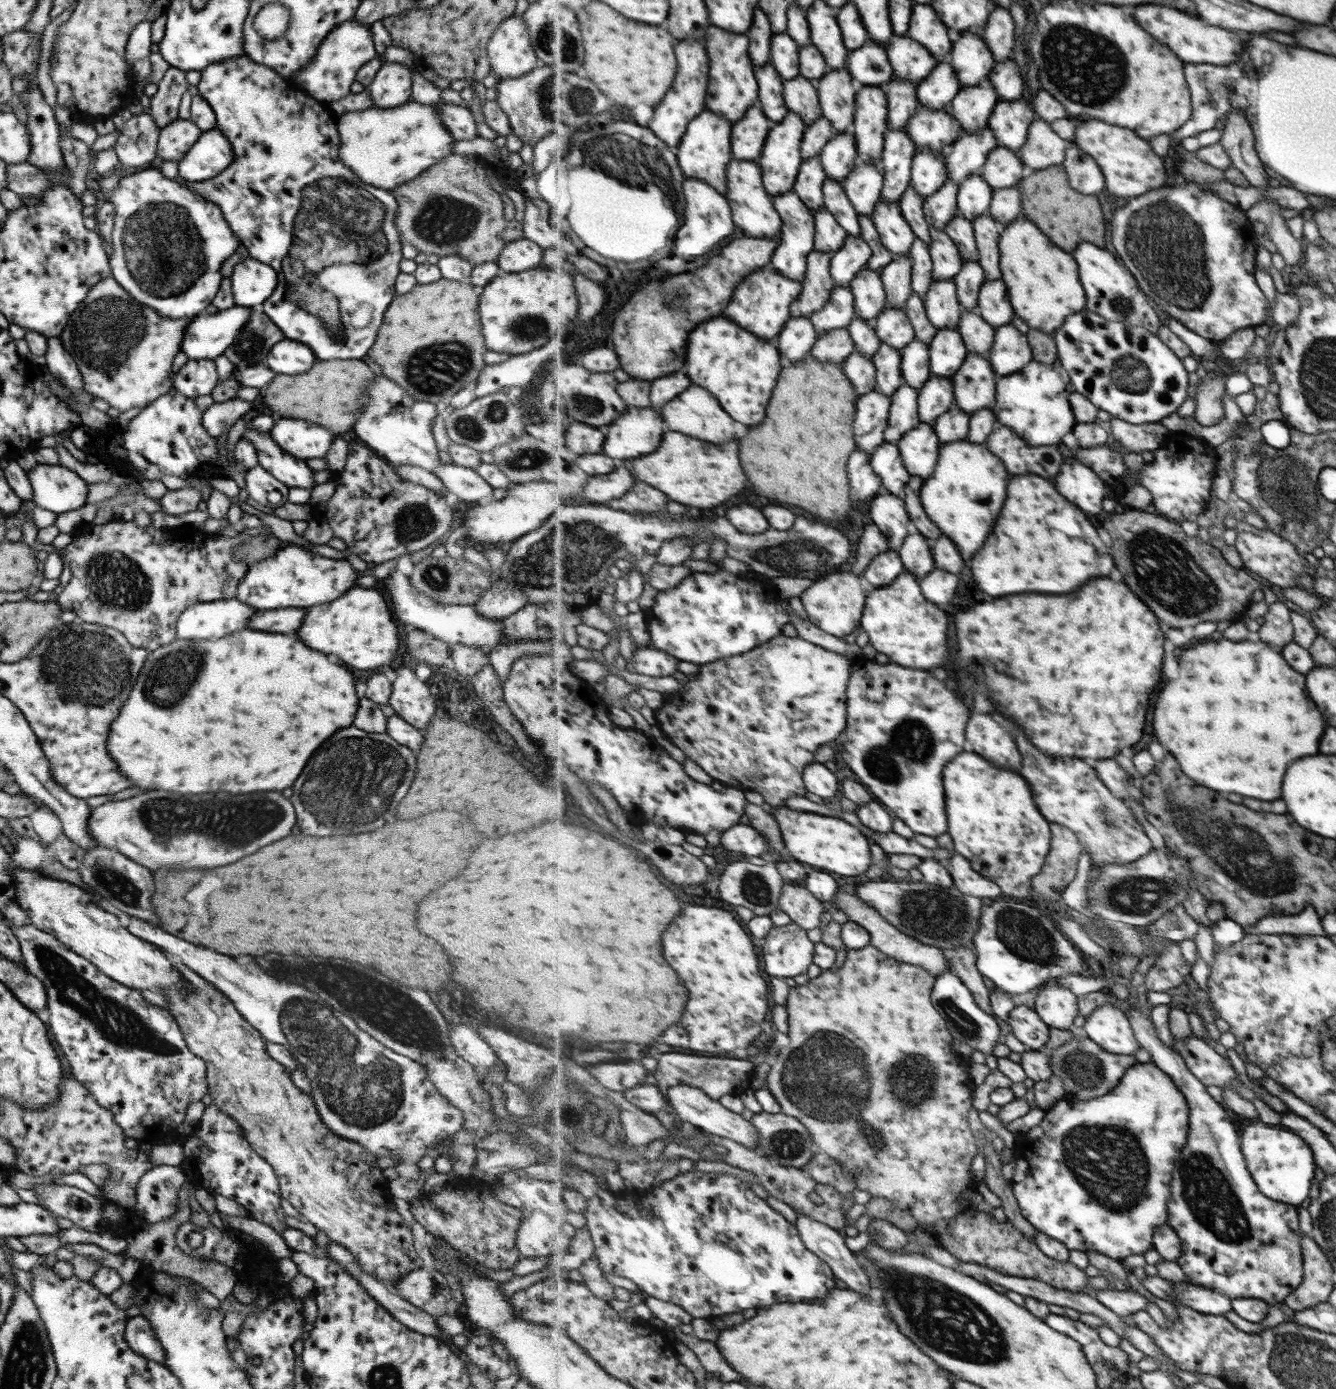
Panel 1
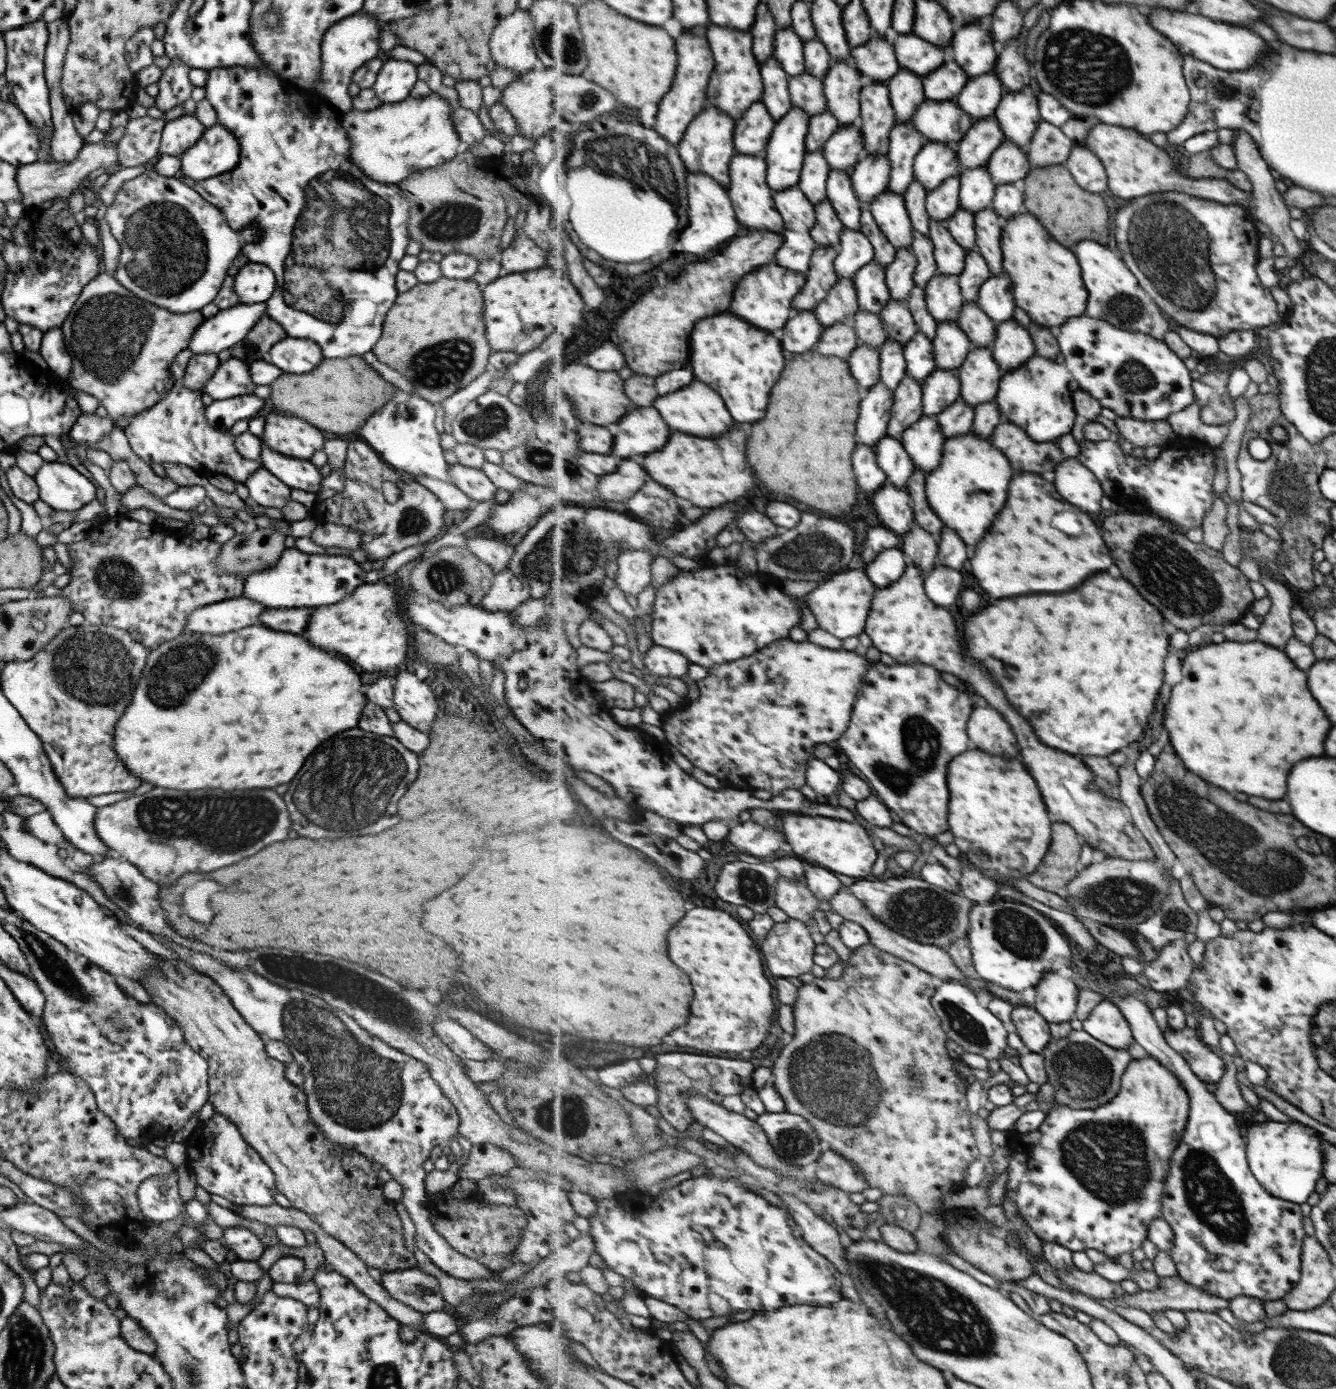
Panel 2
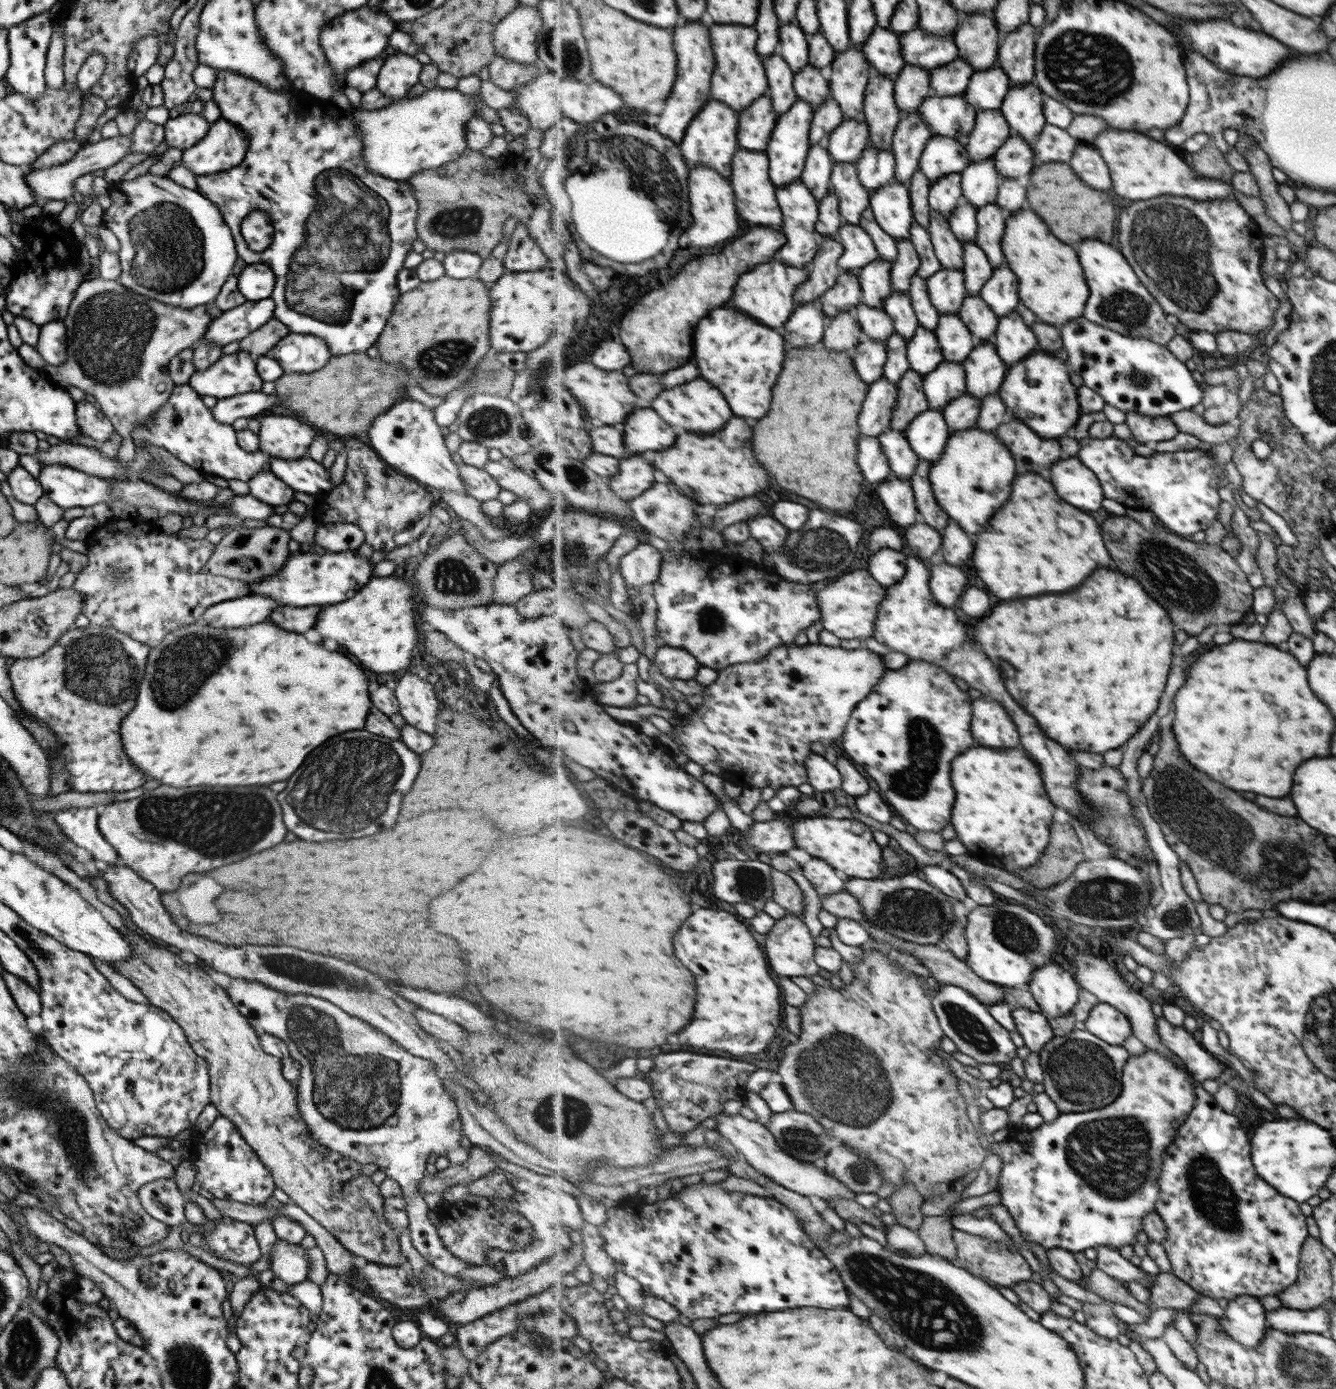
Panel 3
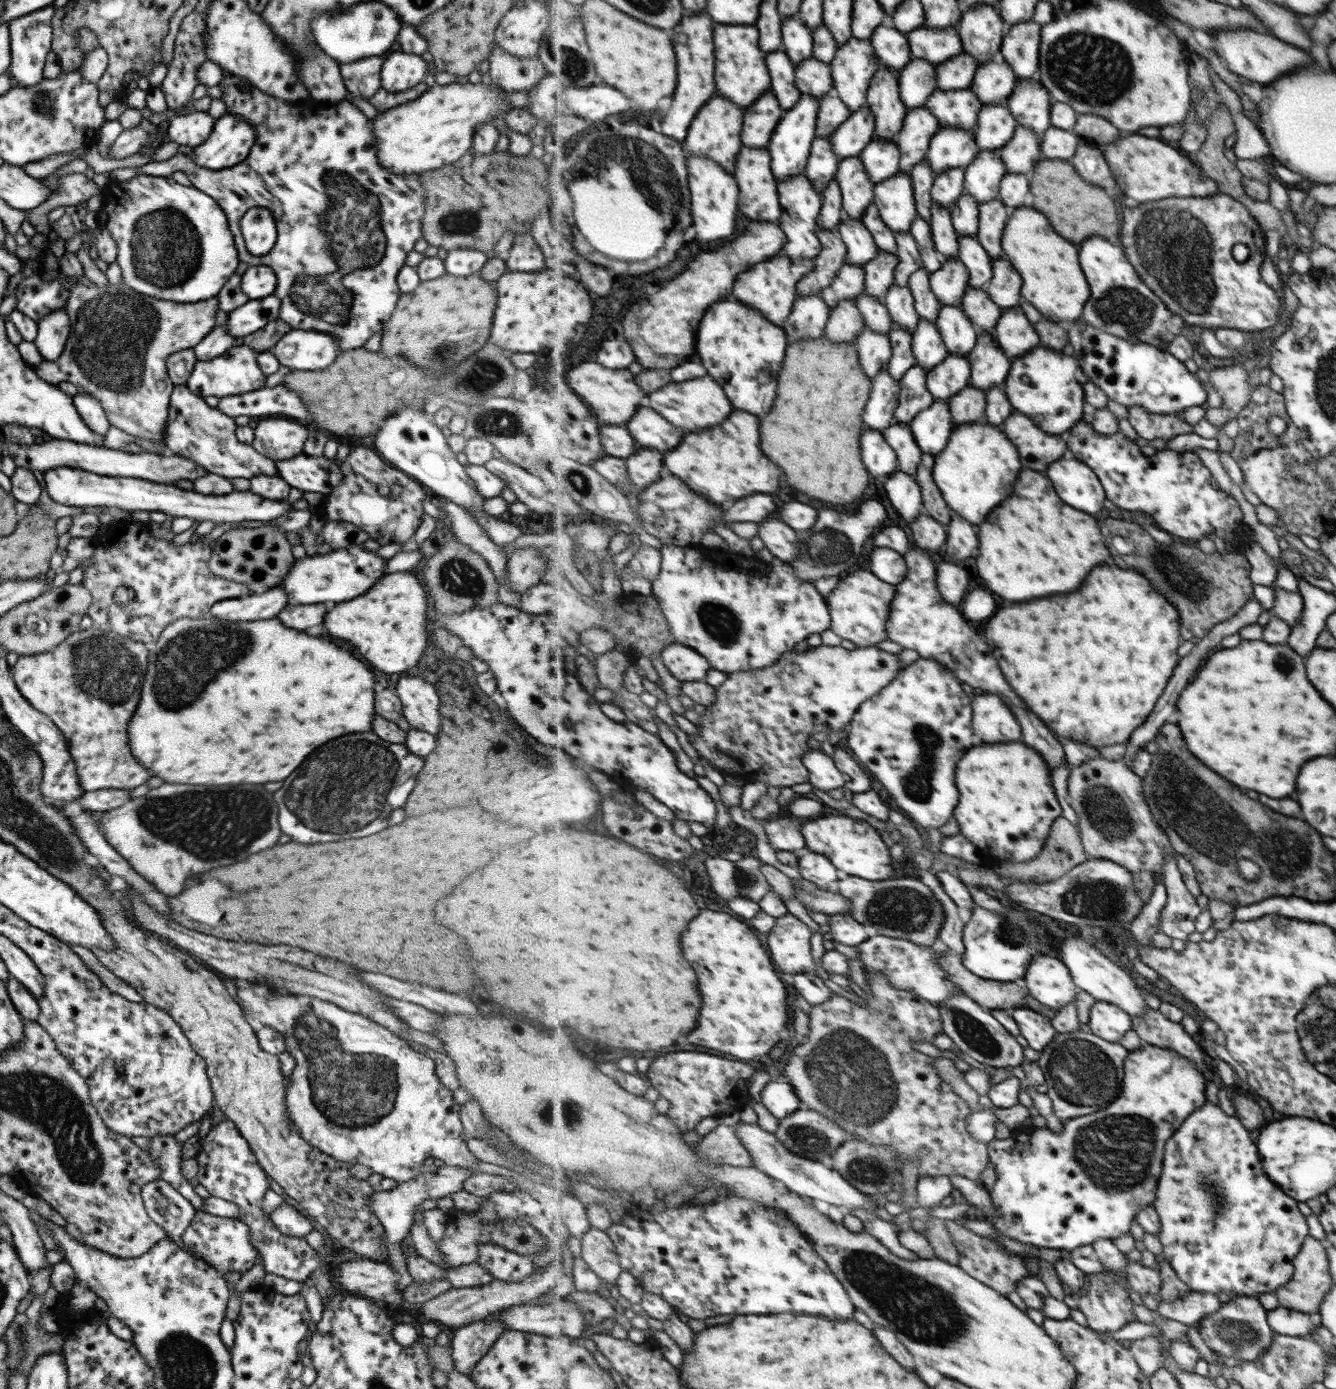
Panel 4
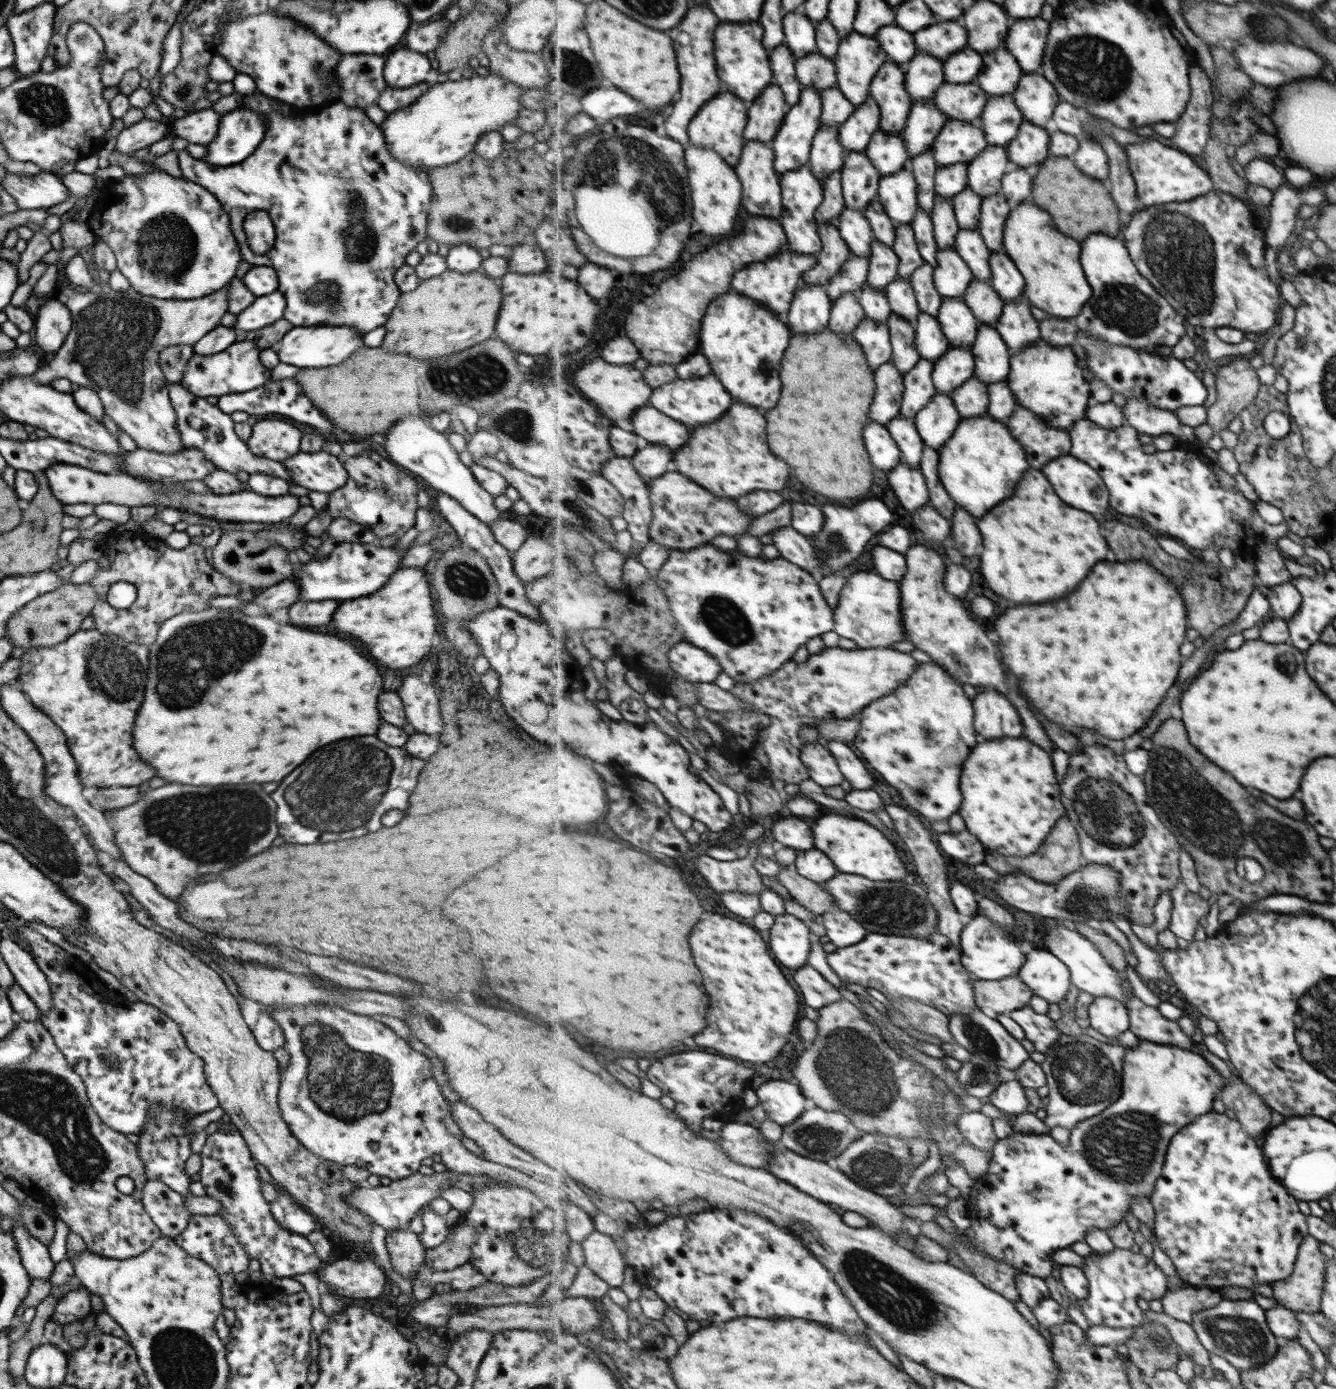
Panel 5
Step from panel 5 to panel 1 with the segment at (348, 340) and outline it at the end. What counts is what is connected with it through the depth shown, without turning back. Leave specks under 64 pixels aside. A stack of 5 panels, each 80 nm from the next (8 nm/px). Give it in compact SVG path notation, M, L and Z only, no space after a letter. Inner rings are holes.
M284 339L271 346L265 360L265 364L277 374L301 374L309 370L315 356L309 346Z

